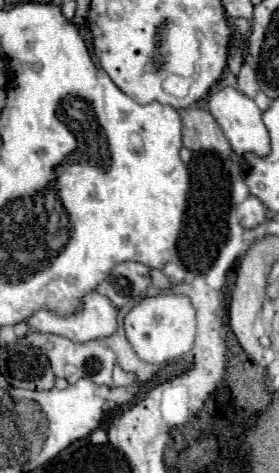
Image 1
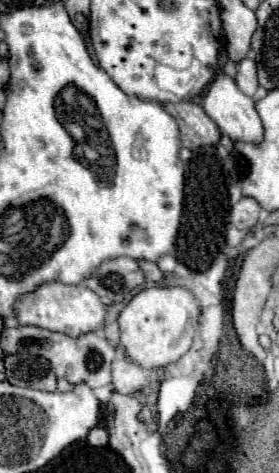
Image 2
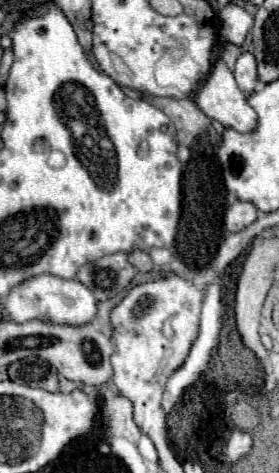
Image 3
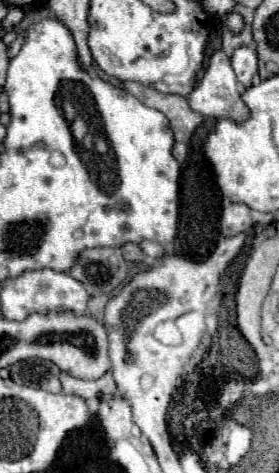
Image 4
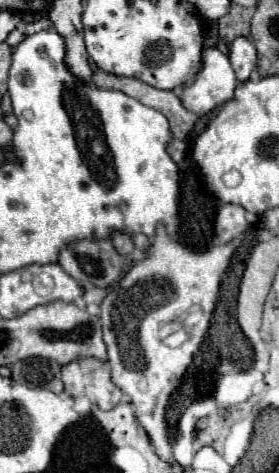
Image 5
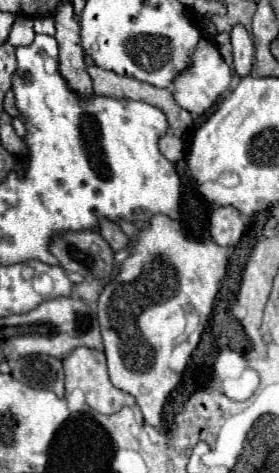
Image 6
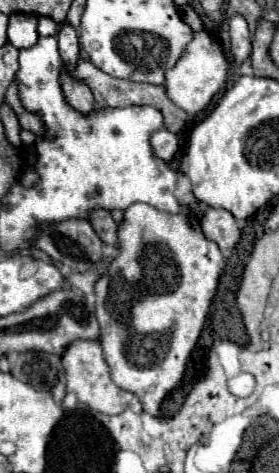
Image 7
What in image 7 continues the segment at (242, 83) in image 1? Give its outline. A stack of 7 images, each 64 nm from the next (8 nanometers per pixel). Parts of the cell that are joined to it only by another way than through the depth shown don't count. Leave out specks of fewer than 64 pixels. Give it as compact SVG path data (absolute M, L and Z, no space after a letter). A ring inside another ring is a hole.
M232 14L228 20L230 26L230 42L232 42L232 54L236 58L236 64L242 64L250 56L250 30L242 14Z

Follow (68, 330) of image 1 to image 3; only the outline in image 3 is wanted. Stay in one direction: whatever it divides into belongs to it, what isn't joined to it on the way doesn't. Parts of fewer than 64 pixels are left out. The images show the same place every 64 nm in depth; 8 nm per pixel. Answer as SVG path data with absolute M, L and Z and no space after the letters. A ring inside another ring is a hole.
M38 274L38 276L32 276L32 278L20 282L16 288L12 288L10 294L4 298L4 308L14 322L28 322L28 320L40 318L44 322L76 326L76 324L94 320L96 298L78 280L64 280L54 274Z

